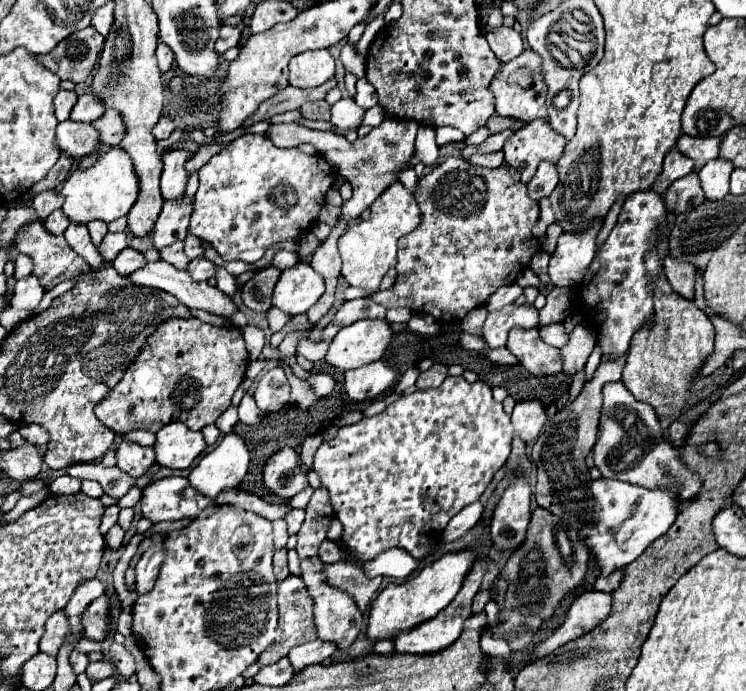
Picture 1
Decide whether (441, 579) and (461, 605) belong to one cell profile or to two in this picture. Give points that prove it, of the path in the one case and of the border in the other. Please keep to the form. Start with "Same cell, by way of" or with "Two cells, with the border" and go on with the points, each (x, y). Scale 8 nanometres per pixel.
Two cells, with the border (424, 622), (436, 617), (447, 608), (447, 605), (451, 603), (455, 595), (461, 590), (464, 578), (469, 573), (469, 569), (471, 569), (476, 559)

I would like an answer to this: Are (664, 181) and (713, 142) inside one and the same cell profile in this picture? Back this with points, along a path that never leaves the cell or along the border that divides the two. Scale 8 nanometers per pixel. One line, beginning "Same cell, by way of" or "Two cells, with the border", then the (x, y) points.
Two cells, with the border (676, 146), (679, 148), (679, 151), (683, 153), (683, 155), (690, 157), (696, 164)

